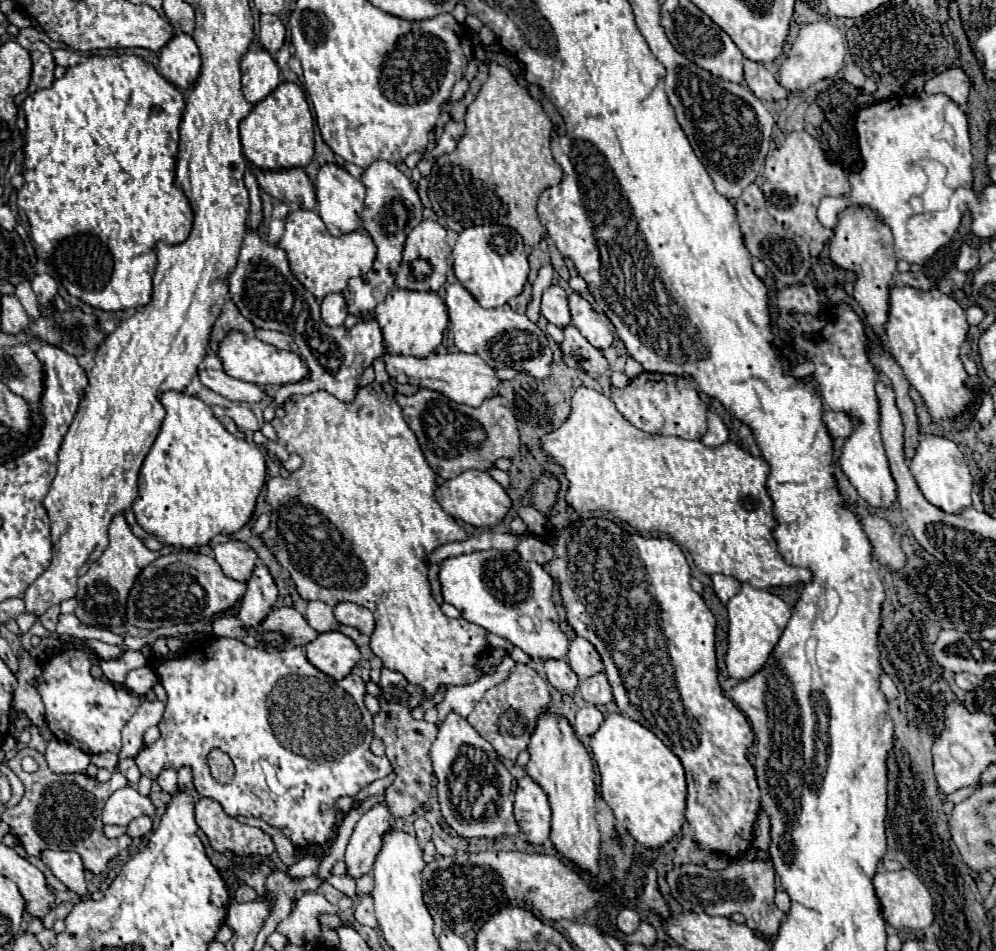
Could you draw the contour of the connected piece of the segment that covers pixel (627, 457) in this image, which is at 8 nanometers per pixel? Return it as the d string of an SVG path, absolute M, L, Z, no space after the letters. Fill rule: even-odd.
M578 388L572 396L570 416L556 430L540 438L540 448L550 460L564 468L564 476L568 478L566 502L570 508L576 512L612 512L620 522L630 524L638 532L668 534L692 554L694 564L704 574L728 574L740 582L750 582L754 588L792 586L812 578L806 568L786 564L776 548L772 536L776 520L764 484L768 478L766 460L754 458L734 442L706 448L698 440L640 432L616 412L616 406L608 396L590 388Z

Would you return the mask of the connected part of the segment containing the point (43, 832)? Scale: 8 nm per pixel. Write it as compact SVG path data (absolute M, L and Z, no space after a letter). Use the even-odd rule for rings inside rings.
M20 748L18 754L6 762L8 768L24 782L26 794L14 806L2 814L2 822L10 826L10 834L14 834L24 846L26 854L40 856L42 850L74 850L82 856L84 868L92 874L102 874L108 862L124 848L130 846L132 838L106 838L102 832L102 808L108 796L126 786L126 778L122 772L114 772L108 782L98 782L86 774L54 774L44 756L34 748ZM24 756L32 756L38 762L38 770L28 774L22 770L20 762Z

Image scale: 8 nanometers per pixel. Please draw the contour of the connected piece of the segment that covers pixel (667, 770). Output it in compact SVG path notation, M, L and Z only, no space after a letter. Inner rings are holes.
M610 714L604 720L592 736L590 748L602 778L602 798L630 836L652 850L674 838L684 824L686 810L686 780L678 756L648 728L622 714Z

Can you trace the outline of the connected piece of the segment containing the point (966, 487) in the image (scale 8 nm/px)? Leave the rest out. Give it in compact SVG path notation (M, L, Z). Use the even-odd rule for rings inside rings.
M924 436L916 448L916 456L910 460L910 472L916 478L924 498L936 508L948 514L960 514L964 508L972 506L970 492L974 480L964 462L964 454L952 440L942 436Z

